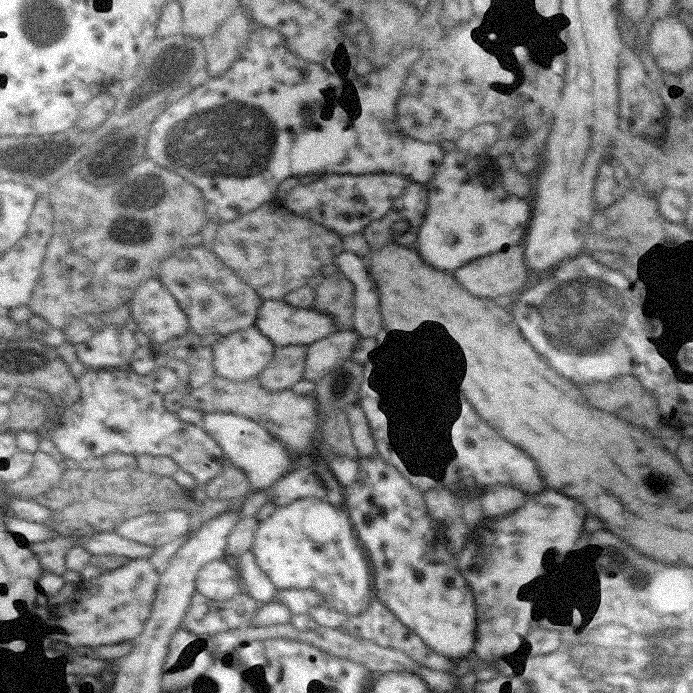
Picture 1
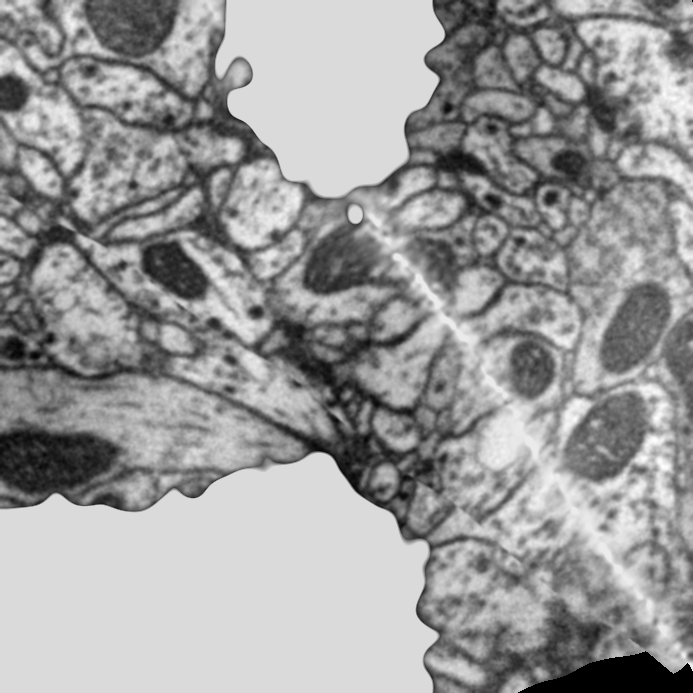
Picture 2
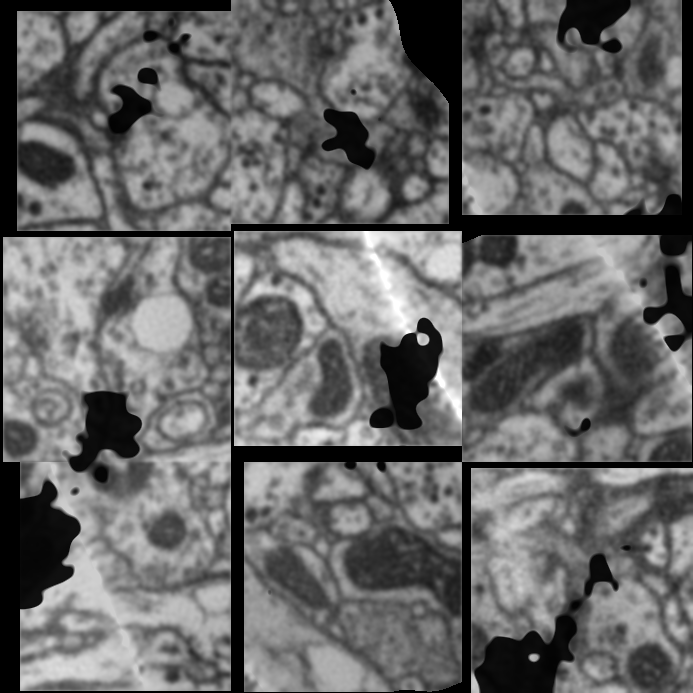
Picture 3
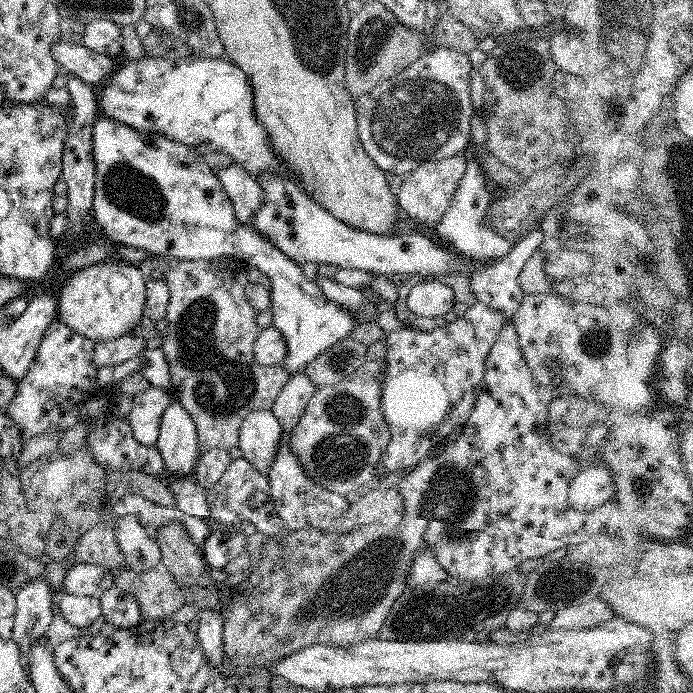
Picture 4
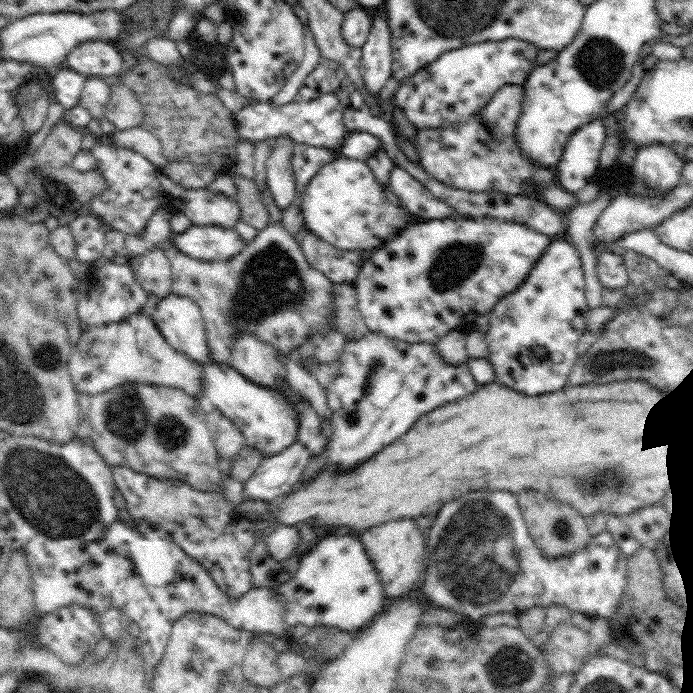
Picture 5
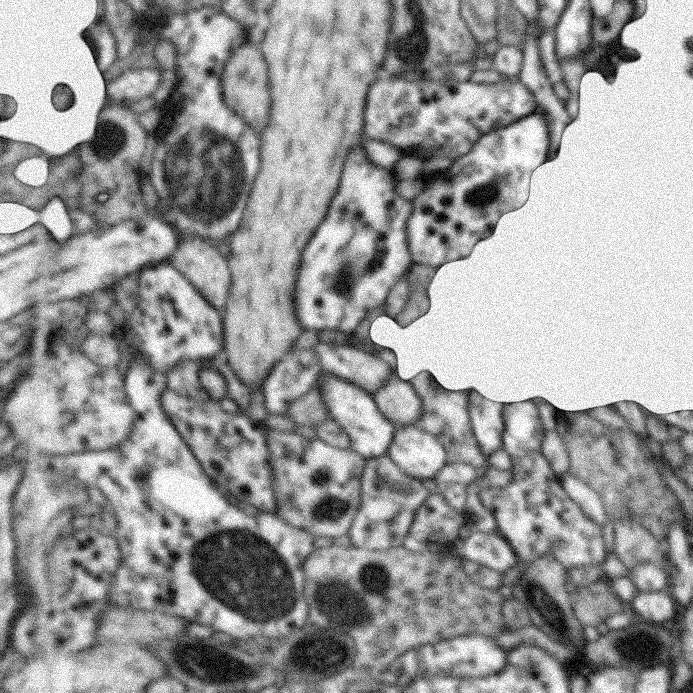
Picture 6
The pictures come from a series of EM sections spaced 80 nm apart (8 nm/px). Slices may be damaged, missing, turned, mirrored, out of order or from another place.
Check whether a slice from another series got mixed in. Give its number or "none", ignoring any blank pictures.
none

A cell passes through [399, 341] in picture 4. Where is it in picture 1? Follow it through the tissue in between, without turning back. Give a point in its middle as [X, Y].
[346, 205]

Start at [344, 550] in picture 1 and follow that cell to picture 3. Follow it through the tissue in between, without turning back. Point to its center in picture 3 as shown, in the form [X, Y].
[30, 44]

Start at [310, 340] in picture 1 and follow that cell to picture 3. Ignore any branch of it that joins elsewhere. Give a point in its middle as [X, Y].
[41, 171]

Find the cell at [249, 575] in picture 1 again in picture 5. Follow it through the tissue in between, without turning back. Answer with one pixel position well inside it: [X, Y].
[360, 146]

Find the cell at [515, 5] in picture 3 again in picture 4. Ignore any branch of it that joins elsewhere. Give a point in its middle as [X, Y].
[210, 632]

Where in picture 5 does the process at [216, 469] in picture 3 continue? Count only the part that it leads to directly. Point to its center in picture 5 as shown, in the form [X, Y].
[279, 179]

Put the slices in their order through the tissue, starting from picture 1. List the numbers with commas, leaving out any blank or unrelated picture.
1, 6, 5, 2, 4, 3

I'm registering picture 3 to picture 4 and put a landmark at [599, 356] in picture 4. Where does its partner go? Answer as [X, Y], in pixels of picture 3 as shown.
[9, 430]

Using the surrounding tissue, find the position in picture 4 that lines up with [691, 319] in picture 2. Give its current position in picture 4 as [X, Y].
[382, 629]

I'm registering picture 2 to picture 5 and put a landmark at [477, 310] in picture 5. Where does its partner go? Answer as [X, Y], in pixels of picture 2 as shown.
[133, 294]

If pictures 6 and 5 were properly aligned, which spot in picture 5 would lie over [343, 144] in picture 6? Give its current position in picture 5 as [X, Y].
[495, 407]

